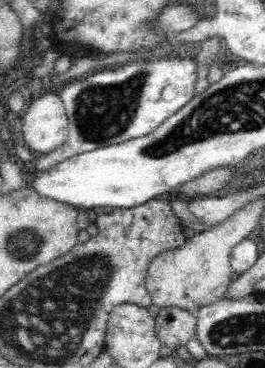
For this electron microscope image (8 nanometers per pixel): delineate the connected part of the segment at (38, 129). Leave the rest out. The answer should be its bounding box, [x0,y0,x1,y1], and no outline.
[23,92,68,156]

